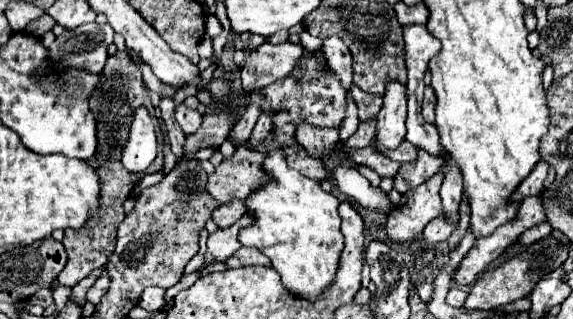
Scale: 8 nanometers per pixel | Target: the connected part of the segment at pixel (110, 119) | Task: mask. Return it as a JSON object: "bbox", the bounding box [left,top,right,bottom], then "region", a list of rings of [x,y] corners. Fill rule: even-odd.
{"bbox":[60,52,162,286],"region":[[[116,52],[114,56],[108,58],[104,70],[102,70],[102,80],[94,94],[90,96],[90,110],[96,116],[98,122],[98,138],[100,138],[100,148],[96,152],[96,172],[102,182],[102,200],[100,200],[100,212],[90,218],[80,230],[64,230],[64,240],[62,244],[66,246],[68,252],[68,264],[60,272],[60,286],[76,286],[80,280],[84,280],[92,270],[104,266],[116,246],[116,226],[126,218],[124,212],[124,202],[132,194],[134,186],[138,184],[140,178],[144,178],[148,172],[156,172],[162,168],[162,156],[154,160],[154,164],[146,172],[128,172],[122,162],[120,162],[120,150],[128,138],[128,124],[132,120],[132,114],[138,106],[146,106],[148,110],[154,110],[148,92],[144,90],[142,84],[142,72],[138,66],[132,62],[132,58],[126,52]]]}

